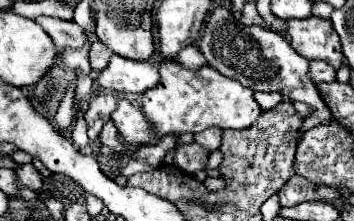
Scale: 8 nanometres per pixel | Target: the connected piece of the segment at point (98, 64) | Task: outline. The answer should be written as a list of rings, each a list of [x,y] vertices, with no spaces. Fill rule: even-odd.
[[[98,40],[92,42],[92,46],[90,46],[90,66],[92,66],[94,72],[104,70],[108,66],[110,56],[112,56],[112,50],[106,44],[102,44]]]

